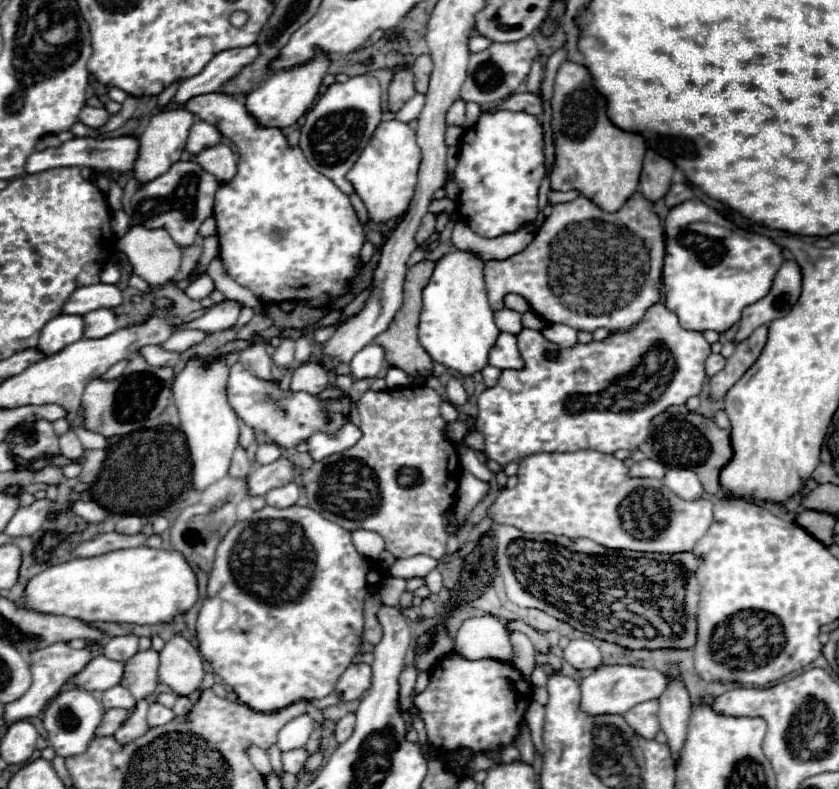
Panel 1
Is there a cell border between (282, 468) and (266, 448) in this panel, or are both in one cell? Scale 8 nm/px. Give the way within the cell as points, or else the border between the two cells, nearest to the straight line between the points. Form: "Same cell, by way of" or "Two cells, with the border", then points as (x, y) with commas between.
Two cells, with the border (255, 465), (273, 463), (273, 461), (277, 461), (277, 459), (280, 459), (283, 455)

